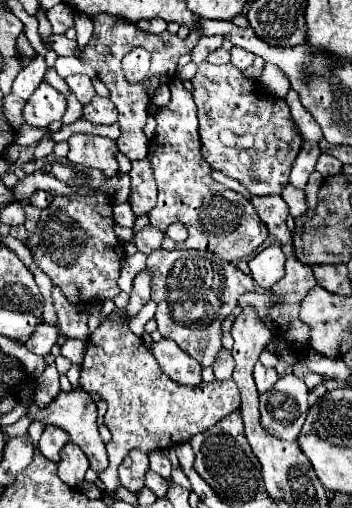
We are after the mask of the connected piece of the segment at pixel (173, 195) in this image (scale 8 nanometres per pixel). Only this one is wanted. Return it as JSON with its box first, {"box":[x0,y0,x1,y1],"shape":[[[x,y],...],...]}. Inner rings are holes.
{"box":[147,78,269,262],"shape":[[[179,78],[169,82],[171,88],[171,104],[167,108],[157,110],[157,136],[149,142],[147,158],[153,164],[153,174],[159,186],[157,206],[149,212],[149,220],[161,232],[167,232],[167,226],[179,222],[187,228],[189,236],[185,242],[177,244],[169,236],[163,238],[163,248],[193,248],[193,250],[209,250],[227,262],[237,262],[257,252],[257,248],[265,242],[269,230],[257,216],[253,204],[241,196],[217,184],[211,178],[209,164],[201,158],[197,150],[201,146],[197,132],[197,106],[191,98],[191,92],[185,90]]]}

